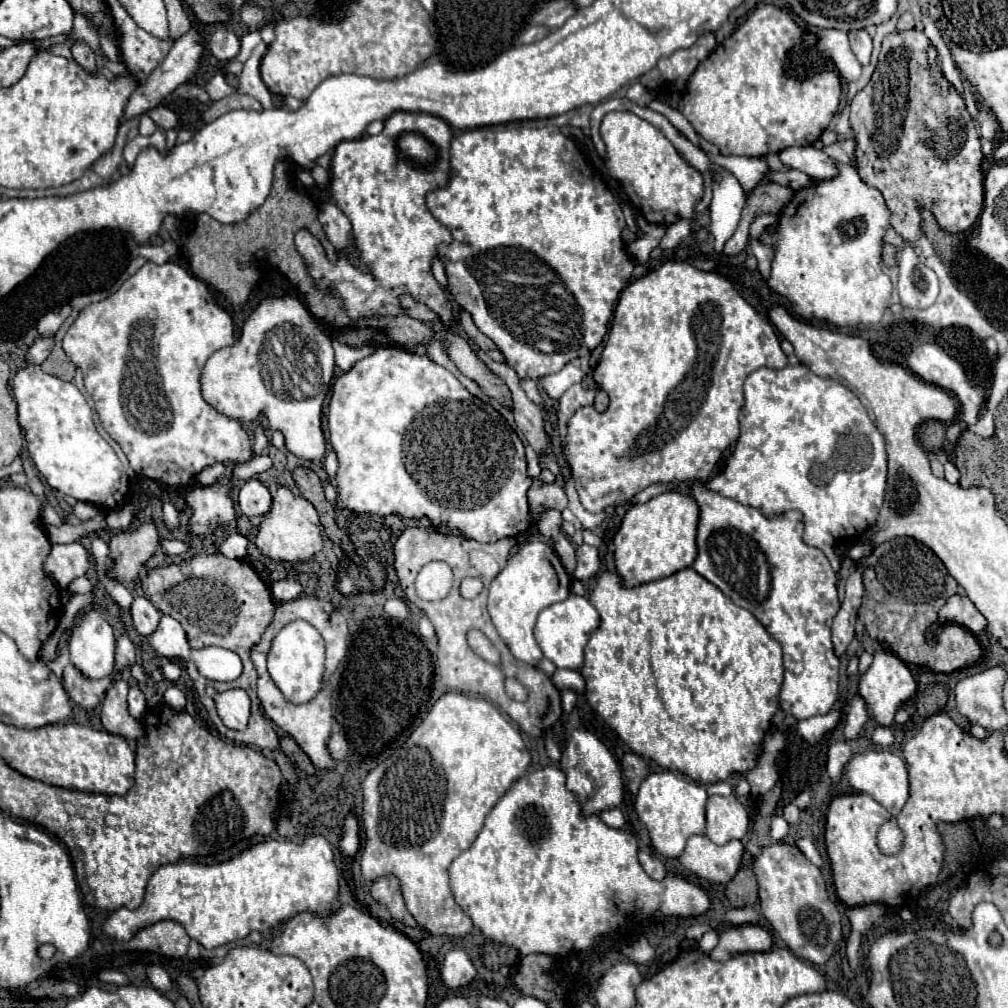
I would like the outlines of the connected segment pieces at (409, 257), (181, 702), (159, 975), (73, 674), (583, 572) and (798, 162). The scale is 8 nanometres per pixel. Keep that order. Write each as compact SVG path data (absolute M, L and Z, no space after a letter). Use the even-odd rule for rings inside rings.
M393 112L385 120L381 134L365 134L357 140L345 140L335 148L329 192L353 226L351 234L361 266L351 264L347 260L347 252L337 252L337 258L329 260L321 242L306 229L295 234L295 246L307 266L309 276L315 280L315 286L323 294L339 298L345 314L351 320L363 316L381 318L405 314L401 296L409 294L419 304L433 310L445 328L455 330L457 320L453 314L453 302L447 298L445 290L431 272L431 264L439 256L439 244L451 244L453 238L449 230L433 218L425 204L425 196L429 192L443 188L449 182L451 138L453 128L439 116L425 112ZM403 132L419 132L437 144L439 160L421 168L403 160L397 152L397 138Z
M169 686L169 688L165 690L163 698L165 698L165 702L167 702L169 706L173 706L173 710L183 710L187 703L185 694L183 694L177 686Z
M152 965L147 968L146 971L147 978L149 978L149 982L157 988L157 990L161 990L161 992L167 992L169 988L171 988L171 978L169 978L169 974L163 970L163 967Z
M71 664L65 668L65 674L63 674L63 686L69 698L73 700L73 704L81 706L87 712L93 712L97 704L103 700L107 682L111 682L111 678L103 678L103 680L81 678L81 674L77 674L77 670Z
M583 544L577 548L577 566L575 566L573 578L575 580L589 580L599 572L599 566L601 566L601 562L599 562L597 548Z
M813 146L785 148L779 152L779 160L787 168L801 170L811 178L831 178L833 174L837 174L837 168L833 166L833 158L829 158L823 150L817 150Z

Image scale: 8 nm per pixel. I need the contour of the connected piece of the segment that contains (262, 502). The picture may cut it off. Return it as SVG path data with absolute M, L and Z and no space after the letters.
M249 478L241 490L239 490L239 508L247 518L253 516L265 516L271 508L271 494L269 490L257 480L257 478Z

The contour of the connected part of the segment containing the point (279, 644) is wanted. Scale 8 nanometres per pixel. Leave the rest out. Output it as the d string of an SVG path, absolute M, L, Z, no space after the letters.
M293 620L283 626L271 642L271 650L267 654L267 670L287 702L305 704L313 700L325 682L325 642L317 628L305 620Z

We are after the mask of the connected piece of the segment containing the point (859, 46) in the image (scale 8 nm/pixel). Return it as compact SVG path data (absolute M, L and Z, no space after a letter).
M855 30L849 32L849 42L851 42L851 50L855 52L857 60L867 66L869 58L871 58L871 36L867 34L867 30Z

